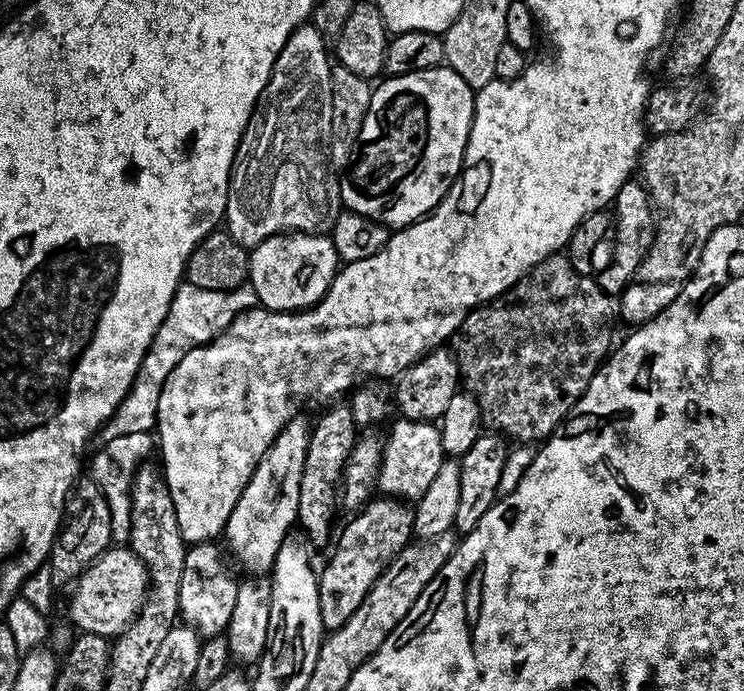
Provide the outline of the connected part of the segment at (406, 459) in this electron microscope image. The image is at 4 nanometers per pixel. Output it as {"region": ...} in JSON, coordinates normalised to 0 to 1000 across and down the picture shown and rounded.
{"region":[[[532,605],[526,614],[527,622],[522,628],[522,637],[519,631],[515,638],[516,656],[511,685],[505,693],[505,706],[516,711],[512,713],[517,719],[558,726],[567,721],[567,715],[573,715],[578,698],[583,698],[589,680],[594,680],[597,673],[599,661],[594,651],[591,621],[585,612],[574,608]]]}

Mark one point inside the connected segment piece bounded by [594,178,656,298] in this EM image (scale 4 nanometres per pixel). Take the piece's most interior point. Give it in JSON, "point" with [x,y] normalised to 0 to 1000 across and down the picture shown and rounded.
{"point":[852,320]}

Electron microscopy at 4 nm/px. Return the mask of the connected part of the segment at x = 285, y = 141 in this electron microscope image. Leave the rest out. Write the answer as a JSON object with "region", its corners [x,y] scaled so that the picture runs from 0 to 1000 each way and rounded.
{"region":[[[415,32],[397,41],[374,84],[368,90],[368,101],[352,130],[352,136],[344,149],[344,158],[336,165],[331,177],[331,188],[317,213],[315,234],[312,236],[312,250],[306,259],[306,297],[301,305],[301,318],[304,320],[304,334],[312,342],[315,350],[320,350],[328,360],[337,362],[347,356],[355,346],[376,337],[445,337],[449,321],[457,314],[460,297],[449,282],[449,266],[441,262],[441,249],[444,250],[444,204],[446,201],[446,101],[448,88],[444,85],[444,69],[438,65],[438,54]]]}

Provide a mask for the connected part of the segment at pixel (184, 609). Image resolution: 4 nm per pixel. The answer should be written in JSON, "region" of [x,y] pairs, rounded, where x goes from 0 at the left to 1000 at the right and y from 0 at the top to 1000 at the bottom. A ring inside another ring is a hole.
{"region":[[[290,784],[257,789],[250,802],[250,813],[245,813],[245,848],[239,854],[241,896],[251,907],[262,909],[274,923],[297,919],[306,907],[309,889],[315,889],[320,839],[319,835],[312,835],[305,815],[308,812],[297,789]]]}

